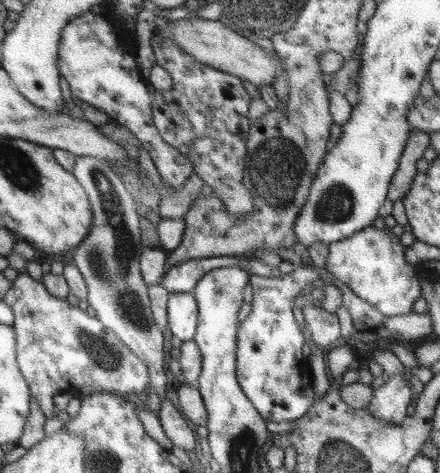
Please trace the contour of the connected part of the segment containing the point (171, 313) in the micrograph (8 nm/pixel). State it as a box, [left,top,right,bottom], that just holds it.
[167,292,199,341]

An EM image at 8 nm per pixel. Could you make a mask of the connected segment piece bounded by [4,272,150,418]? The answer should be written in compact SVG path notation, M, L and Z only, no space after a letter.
M27 272L11 281L10 290L4 298L13 313L12 327L16 335L17 365L26 379L31 395L39 402L46 418L54 418L52 397L81 388L93 388L117 395L140 395L150 386L147 366L110 329L103 326L98 317L90 316L78 306L70 304L67 298L50 294L42 281L30 277Z

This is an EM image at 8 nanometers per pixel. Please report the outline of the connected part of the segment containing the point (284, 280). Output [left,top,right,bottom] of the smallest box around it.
[236,265,325,422]

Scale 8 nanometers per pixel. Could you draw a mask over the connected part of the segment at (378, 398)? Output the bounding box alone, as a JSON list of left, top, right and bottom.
[366,368,414,424]

